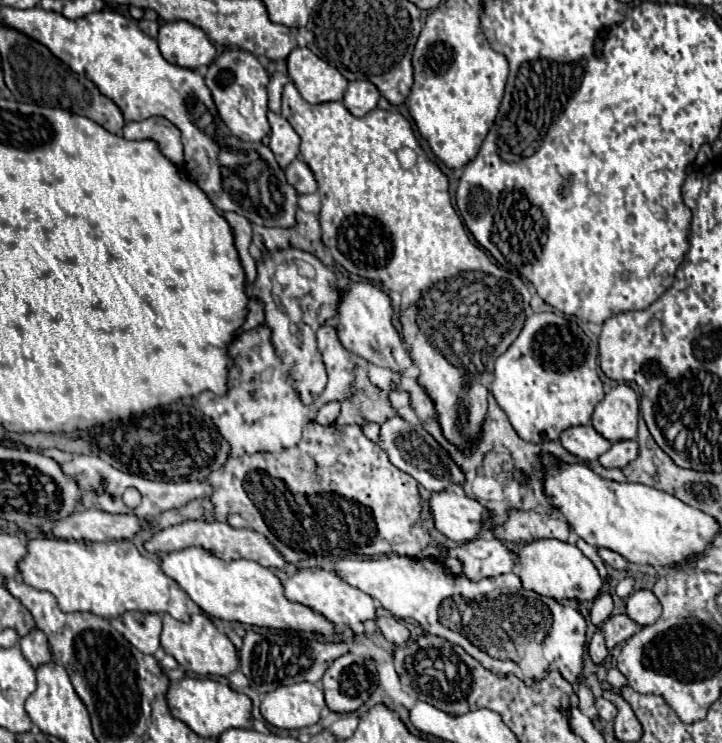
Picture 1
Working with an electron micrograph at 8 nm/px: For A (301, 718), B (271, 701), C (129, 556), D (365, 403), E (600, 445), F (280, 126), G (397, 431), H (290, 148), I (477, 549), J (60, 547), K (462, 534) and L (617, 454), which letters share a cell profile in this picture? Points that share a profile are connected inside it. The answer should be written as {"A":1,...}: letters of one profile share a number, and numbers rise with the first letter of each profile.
{"A":1,"B":1,"C":2,"D":3,"E":4,"F":5,"G":6,"H":5,"I":7,"J":2,"K":8,"L":9}

